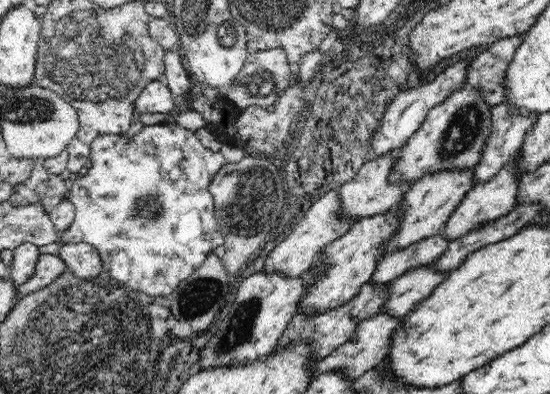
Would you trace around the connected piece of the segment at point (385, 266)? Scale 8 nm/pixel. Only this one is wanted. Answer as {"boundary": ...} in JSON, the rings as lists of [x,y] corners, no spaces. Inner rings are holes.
{"boundary":[[[436,235],[384,255],[373,270],[370,283],[386,285],[410,269],[436,261],[441,254],[444,254],[445,244],[448,242],[444,235]]]}

